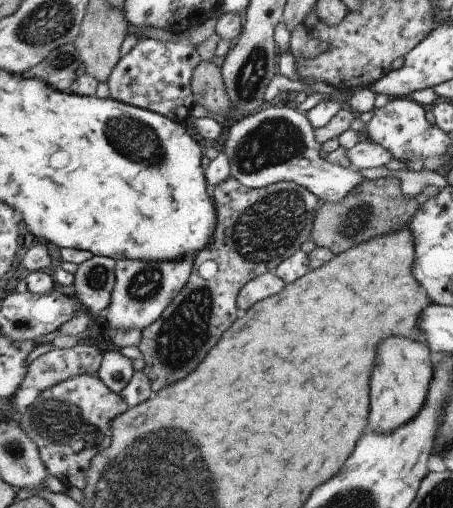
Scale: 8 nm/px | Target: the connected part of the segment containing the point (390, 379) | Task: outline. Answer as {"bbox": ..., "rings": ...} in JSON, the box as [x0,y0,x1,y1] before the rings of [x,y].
{"bbox":[370,337,432,431],"rings":[[[388,337],[378,345],[378,365],[372,373],[372,415],[370,423],[374,431],[394,431],[404,423],[412,421],[424,407],[428,385],[432,375],[430,349],[418,339],[410,337]]]}

